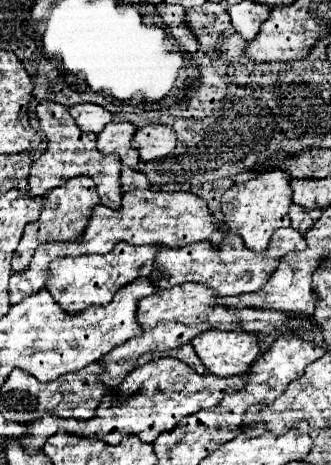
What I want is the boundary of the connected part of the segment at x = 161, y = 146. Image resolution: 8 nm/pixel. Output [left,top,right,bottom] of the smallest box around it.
[132,125,176,161]

